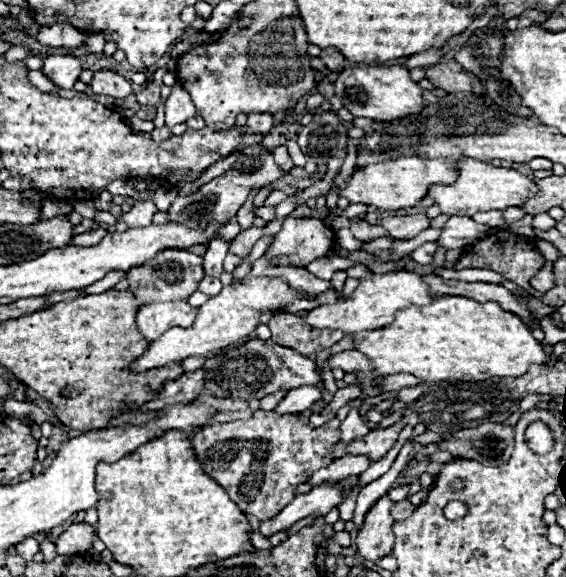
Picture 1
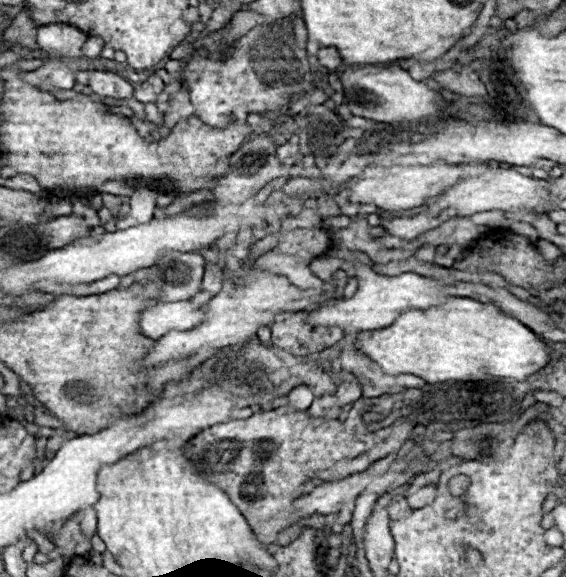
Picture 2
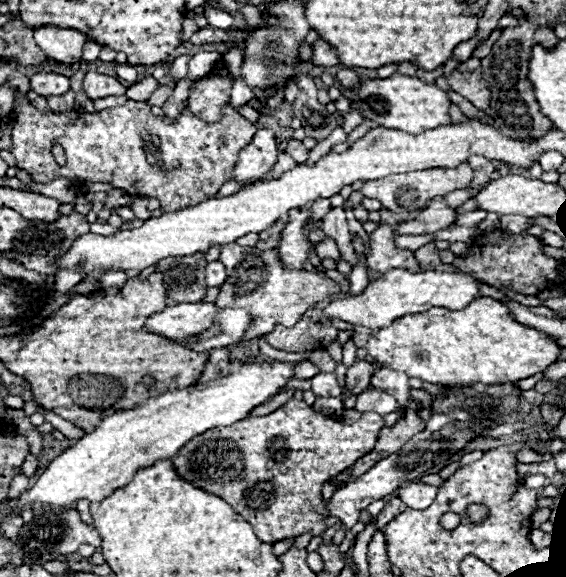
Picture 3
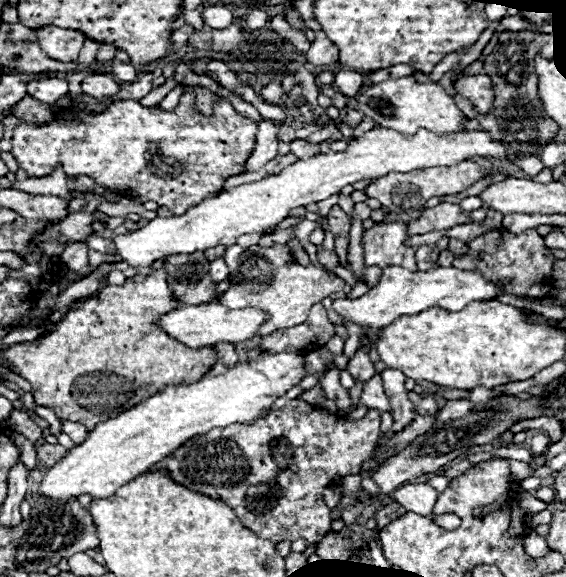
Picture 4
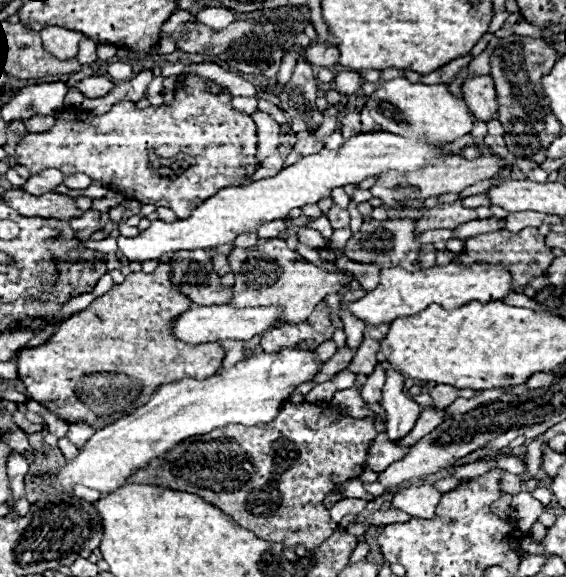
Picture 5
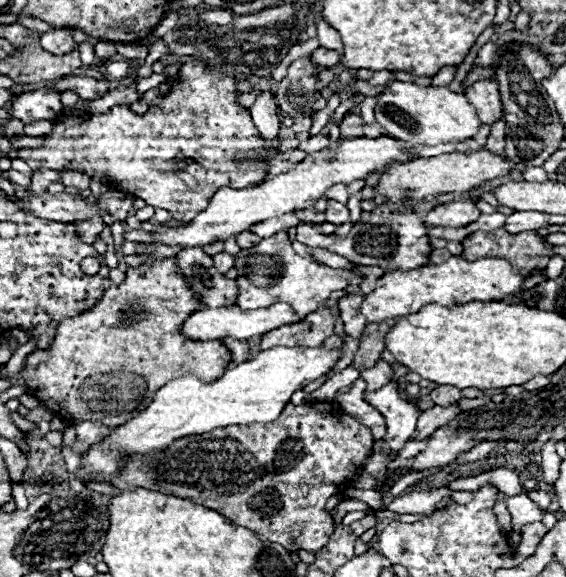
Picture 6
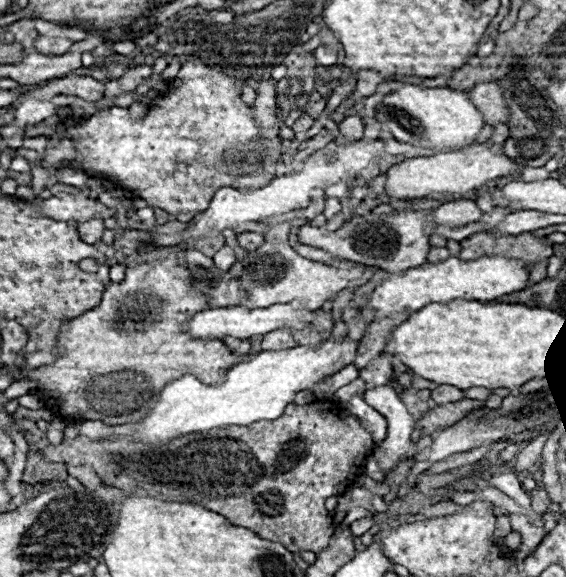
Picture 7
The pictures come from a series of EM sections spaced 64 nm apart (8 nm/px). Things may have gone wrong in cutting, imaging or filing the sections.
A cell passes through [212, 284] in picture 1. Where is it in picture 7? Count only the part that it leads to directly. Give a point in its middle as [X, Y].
[225, 258]

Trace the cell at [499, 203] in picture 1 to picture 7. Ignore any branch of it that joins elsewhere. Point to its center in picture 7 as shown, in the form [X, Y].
[545, 195]

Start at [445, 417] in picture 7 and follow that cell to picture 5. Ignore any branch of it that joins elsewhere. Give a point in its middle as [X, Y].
[430, 418]

